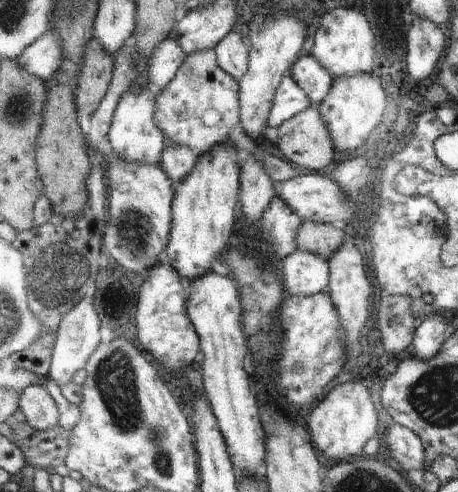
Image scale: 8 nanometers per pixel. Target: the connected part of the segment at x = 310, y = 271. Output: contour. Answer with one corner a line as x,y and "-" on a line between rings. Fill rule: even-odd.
296,249
282,261
282,279
287,296
322,293
331,282
329,262
318,253

